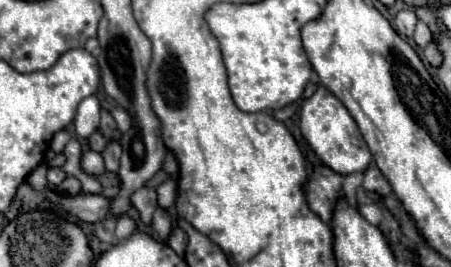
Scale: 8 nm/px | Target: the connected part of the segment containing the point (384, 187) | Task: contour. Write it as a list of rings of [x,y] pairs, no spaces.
[[[370,164],[370,168],[364,172],[364,188],[378,192],[382,198],[388,198],[392,194],[388,180],[382,176],[382,172],[374,164]]]

